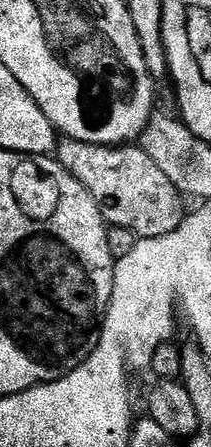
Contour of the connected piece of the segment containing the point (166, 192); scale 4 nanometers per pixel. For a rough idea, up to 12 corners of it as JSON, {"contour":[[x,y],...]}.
{"contour":[[64,138],[59,164],[139,239],[185,218],[142,146]]}

